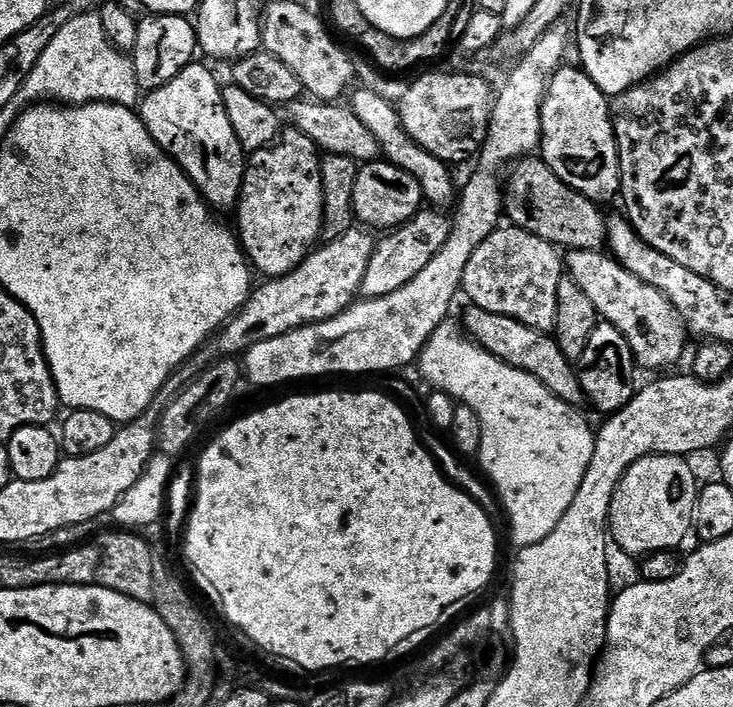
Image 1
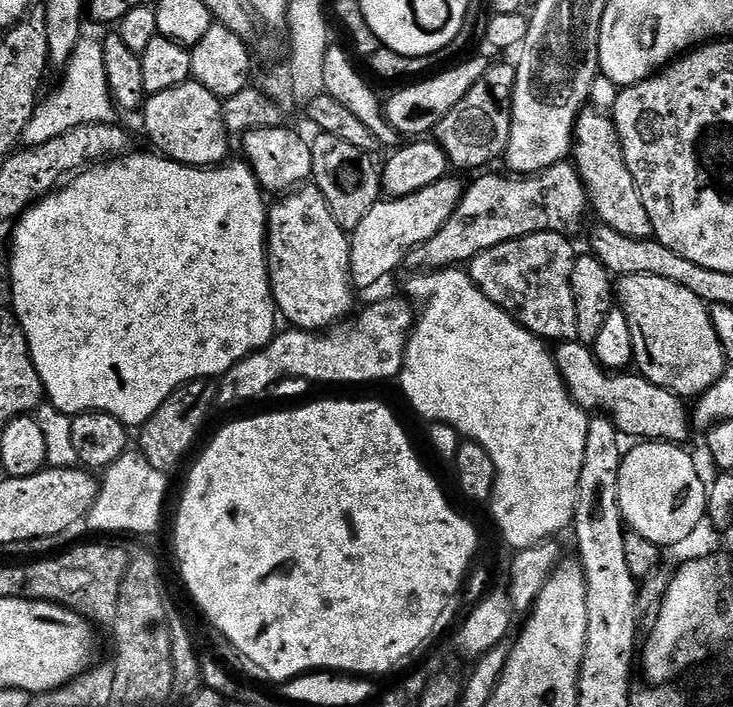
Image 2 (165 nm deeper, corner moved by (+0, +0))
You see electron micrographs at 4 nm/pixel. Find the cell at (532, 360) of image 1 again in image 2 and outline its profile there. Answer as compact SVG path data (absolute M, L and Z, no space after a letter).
M565 340L557 343L554 348L558 374L568 388L572 401L584 411L585 414L607 414L619 430L621 437L633 436L636 442L663 442L665 444L687 445L688 424L690 428L690 412L684 409L685 401L670 390L654 386L645 376L639 374L613 374L600 364L593 349L579 340Z

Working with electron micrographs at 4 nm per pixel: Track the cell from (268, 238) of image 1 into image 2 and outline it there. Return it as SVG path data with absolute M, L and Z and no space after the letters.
M301 186L287 194L270 208L270 227L266 247L268 250L268 281L279 315L289 320L291 327L306 332L327 330L347 321L352 312L352 245L349 233L334 218L326 198L314 186Z

